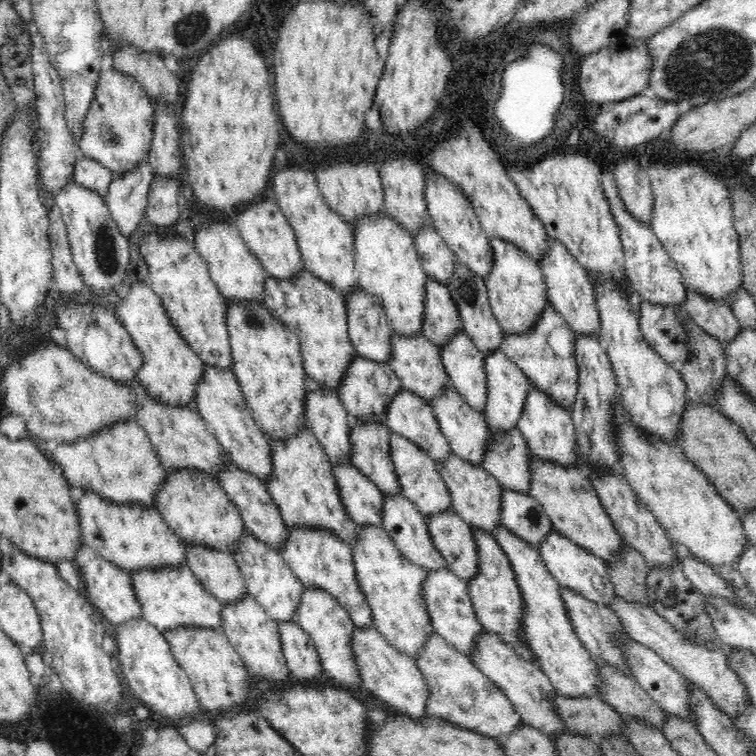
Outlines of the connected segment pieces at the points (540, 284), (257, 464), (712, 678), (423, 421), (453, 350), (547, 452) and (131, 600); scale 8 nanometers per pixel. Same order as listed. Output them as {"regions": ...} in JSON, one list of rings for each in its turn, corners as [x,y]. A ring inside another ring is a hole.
{"regions":[[[[496,238],[490,240],[494,250],[494,268],[488,276],[484,276],[484,282],[493,316],[507,334],[526,334],[538,325],[549,302],[542,269],[526,252],[514,247],[514,244]]],[[[205,365],[202,380],[196,388],[196,409],[206,421],[209,431],[226,450],[234,466],[257,476],[265,483],[274,474],[273,455],[269,437],[262,432],[250,414],[236,375],[231,370],[222,370]]],[[[616,596],[608,607],[620,617],[626,633],[632,640],[652,649],[667,664],[684,675],[692,685],[702,689],[716,708],[728,717],[738,717],[746,712],[746,706],[751,703],[750,694],[739,676],[731,670],[729,658],[722,648],[716,651],[708,650],[704,645],[698,645],[692,639],[684,637],[649,605]]],[[[404,388],[400,392],[396,392],[394,400],[388,404],[384,423],[392,433],[405,436],[413,443],[416,443],[437,464],[448,461],[450,454],[453,454],[452,449],[450,449],[450,443],[448,443],[448,439],[442,433],[438,419],[434,416],[432,405],[413,392]]],[[[463,331],[440,346],[440,355],[452,386],[474,410],[483,412],[488,398],[485,353]]],[[[531,384],[522,416],[518,420],[518,430],[529,444],[529,452],[538,460],[550,461],[564,467],[575,467],[579,462],[576,425],[567,409],[558,406],[546,392],[538,390]]],[[[81,549],[78,552],[77,568],[80,571],[82,582],[88,592],[88,600],[107,620],[109,626],[124,624],[128,620],[138,620],[142,618],[142,605],[136,597],[136,591],[132,587],[130,573],[122,570],[119,566],[112,564],[99,555],[90,553],[87,549]]]]}

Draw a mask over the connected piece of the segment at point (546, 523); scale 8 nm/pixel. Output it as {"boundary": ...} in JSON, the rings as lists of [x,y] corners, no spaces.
{"boundary":[[[502,486],[500,522],[522,540],[538,547],[553,528],[544,507],[530,494],[508,490]]]}

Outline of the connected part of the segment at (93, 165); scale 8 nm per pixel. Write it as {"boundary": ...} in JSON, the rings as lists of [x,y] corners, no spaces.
{"boundary":[[[83,155],[82,158],[77,158],[73,180],[88,191],[94,191],[96,195],[105,198],[108,195],[113,175],[109,168]]]}

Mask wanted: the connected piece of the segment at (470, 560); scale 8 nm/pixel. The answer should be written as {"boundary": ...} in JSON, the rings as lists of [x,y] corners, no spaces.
{"boundary":[[[454,510],[426,515],[426,523],[434,545],[448,563],[447,569],[465,581],[472,580],[478,574],[478,545],[471,524],[455,514]]]}

